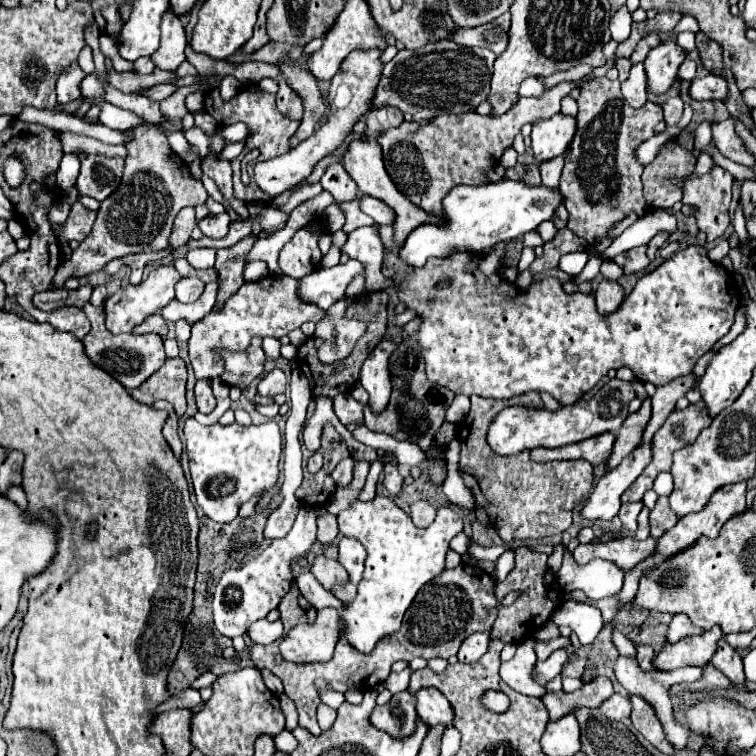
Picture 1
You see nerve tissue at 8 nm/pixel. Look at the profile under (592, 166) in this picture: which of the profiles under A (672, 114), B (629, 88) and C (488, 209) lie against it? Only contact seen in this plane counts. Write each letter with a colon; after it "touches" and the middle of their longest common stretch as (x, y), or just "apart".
A: touches (663, 116)
B: touches (628, 101)
C: touches (562, 193)

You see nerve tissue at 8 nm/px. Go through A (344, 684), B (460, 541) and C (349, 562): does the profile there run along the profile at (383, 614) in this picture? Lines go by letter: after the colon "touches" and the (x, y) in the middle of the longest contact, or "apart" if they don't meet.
A: touches (395, 631)
B: touches (452, 538)
C: touches (365, 550)

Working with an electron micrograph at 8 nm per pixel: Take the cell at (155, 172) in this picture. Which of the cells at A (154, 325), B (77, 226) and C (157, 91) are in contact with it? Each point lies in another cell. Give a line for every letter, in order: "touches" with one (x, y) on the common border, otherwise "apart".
A: apart
B: touches (91, 229)
C: touches (169, 95)

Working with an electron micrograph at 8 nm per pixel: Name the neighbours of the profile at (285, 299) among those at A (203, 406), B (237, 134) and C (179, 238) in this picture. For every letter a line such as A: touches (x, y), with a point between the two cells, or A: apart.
A: touches (212, 393)
B: apart
C: apart

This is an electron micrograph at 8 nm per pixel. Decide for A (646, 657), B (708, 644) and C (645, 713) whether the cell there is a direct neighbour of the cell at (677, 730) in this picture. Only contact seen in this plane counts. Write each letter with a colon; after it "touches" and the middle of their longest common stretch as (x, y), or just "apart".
A: touches (643, 669)
B: touches (679, 667)
C: touches (657, 719)

